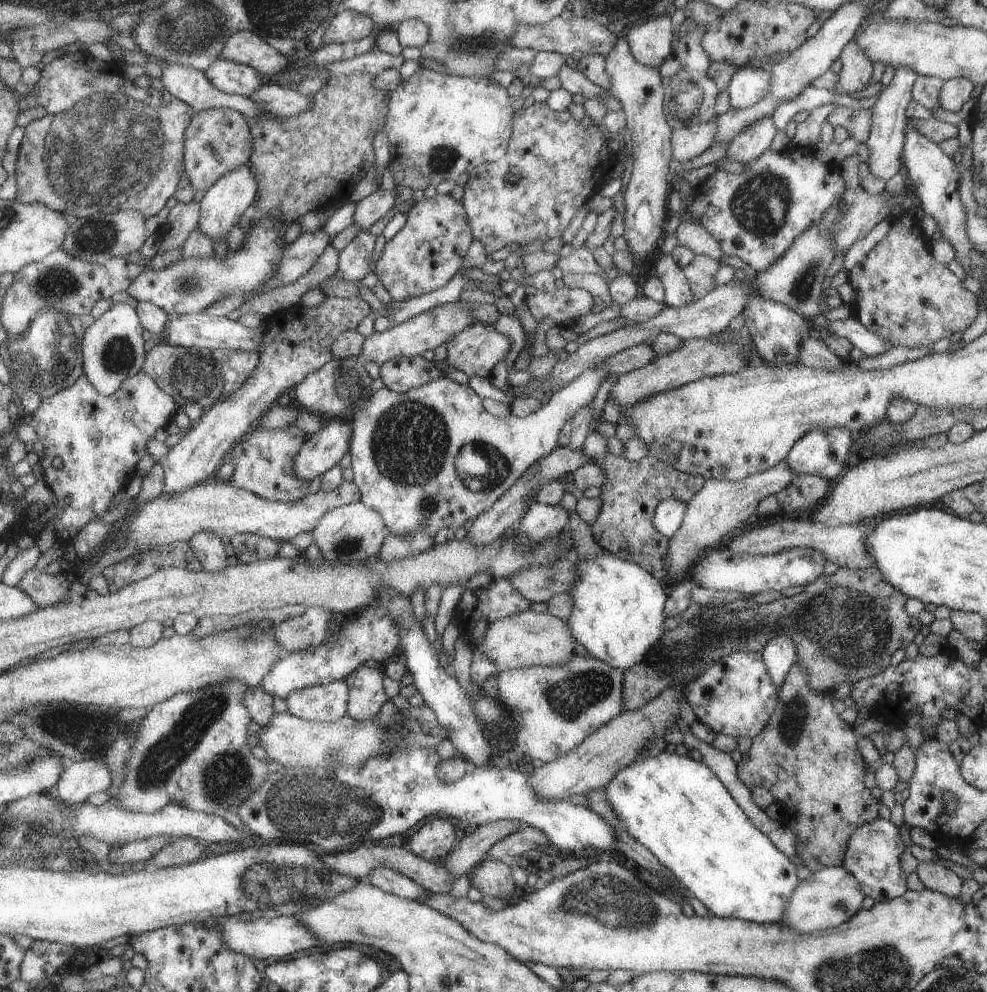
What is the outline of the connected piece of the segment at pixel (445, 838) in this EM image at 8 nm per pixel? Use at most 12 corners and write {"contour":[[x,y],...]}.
{"contour":[[451,817],[425,822],[405,844],[426,861],[443,859],[455,838]]}

